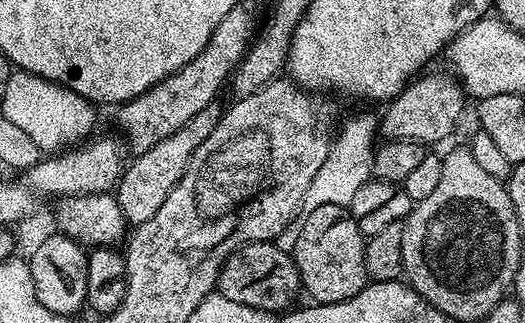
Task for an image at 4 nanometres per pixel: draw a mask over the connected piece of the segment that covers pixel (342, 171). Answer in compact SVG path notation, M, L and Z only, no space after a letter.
M376 106L373 108L376 109L360 110L343 122L337 140L335 137L335 140L329 145L326 162L322 164L307 188L304 200L300 204L299 214L288 223L286 230L282 230L282 234L277 236L274 241L284 252L292 252L295 249L298 234L302 234L304 217L314 210L318 210L318 206L338 205L347 207L351 205L358 190L373 177L373 154L376 149L381 119L384 116L383 107Z

